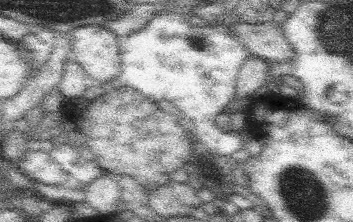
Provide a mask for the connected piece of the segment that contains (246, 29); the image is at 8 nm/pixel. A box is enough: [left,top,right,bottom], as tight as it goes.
[226,20,294,63]

